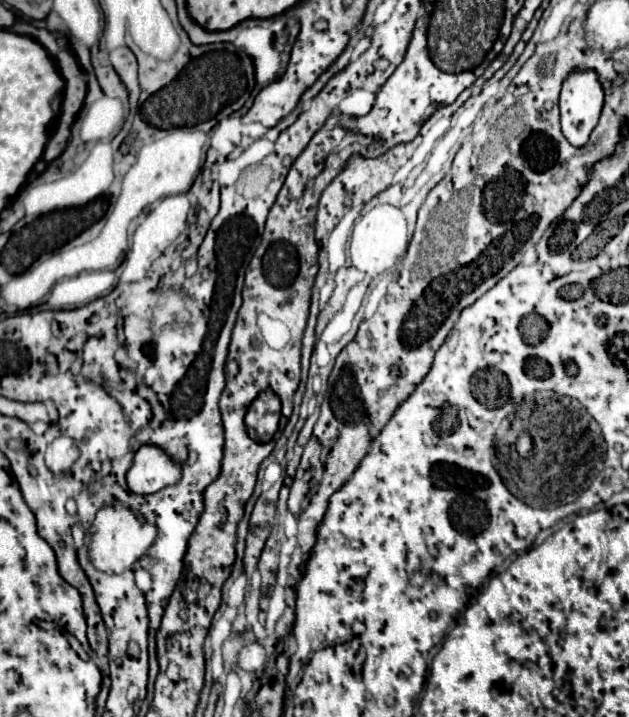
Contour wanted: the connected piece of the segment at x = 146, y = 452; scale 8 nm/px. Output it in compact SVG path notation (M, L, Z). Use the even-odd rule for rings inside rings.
M142 446L134 464L128 470L128 486L132 492L148 494L158 492L168 484L174 484L174 470L178 466L156 446Z

